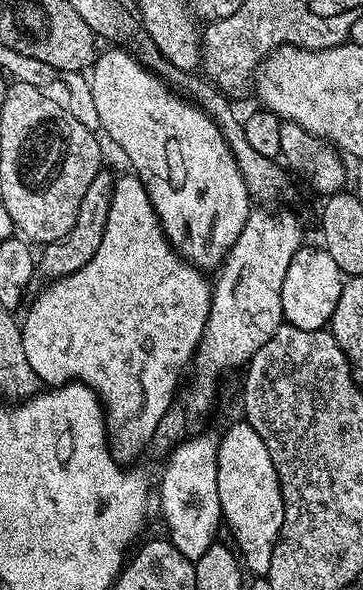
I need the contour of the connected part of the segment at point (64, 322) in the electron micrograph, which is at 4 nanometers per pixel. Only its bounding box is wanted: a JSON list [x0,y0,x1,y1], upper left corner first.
[22,175,212,463]

